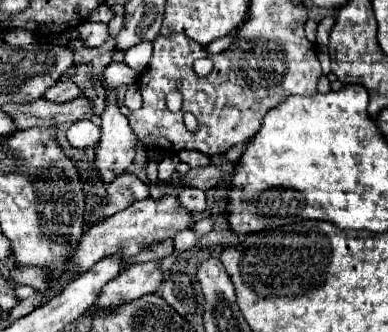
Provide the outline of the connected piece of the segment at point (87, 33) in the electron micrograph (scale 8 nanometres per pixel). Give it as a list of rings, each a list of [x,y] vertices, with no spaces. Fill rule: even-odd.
[[[81,22],[77,26],[79,34],[81,34],[81,40],[87,44],[87,46],[101,46],[105,40],[109,40],[109,26],[103,24],[103,22]]]

